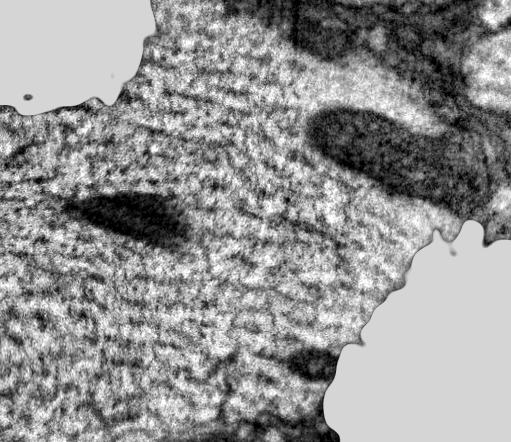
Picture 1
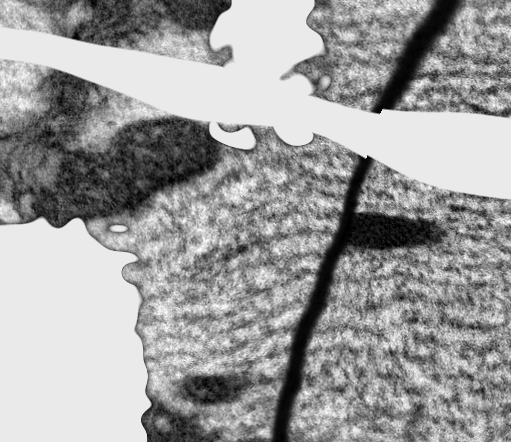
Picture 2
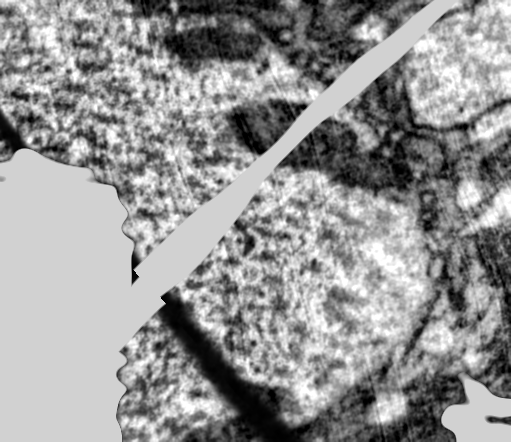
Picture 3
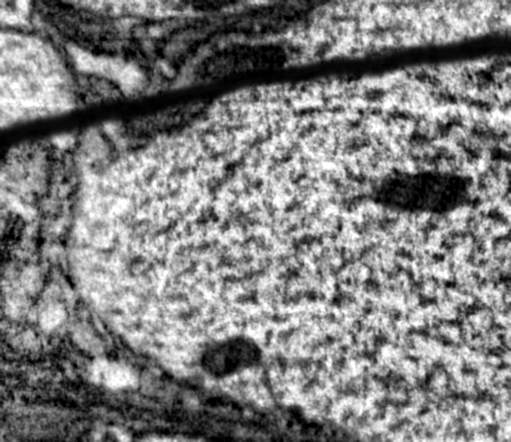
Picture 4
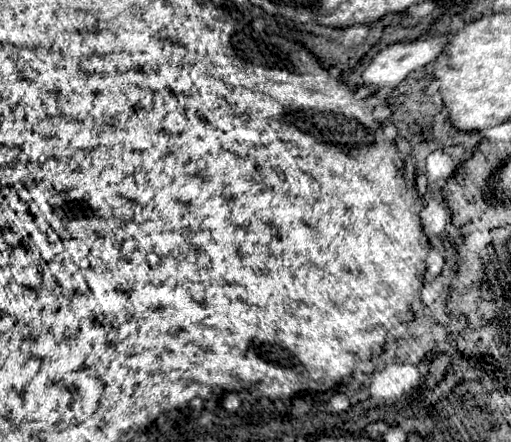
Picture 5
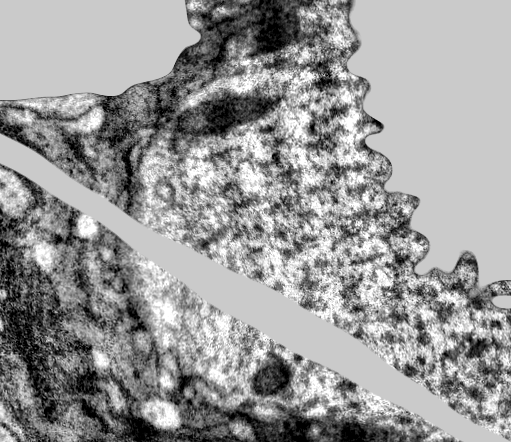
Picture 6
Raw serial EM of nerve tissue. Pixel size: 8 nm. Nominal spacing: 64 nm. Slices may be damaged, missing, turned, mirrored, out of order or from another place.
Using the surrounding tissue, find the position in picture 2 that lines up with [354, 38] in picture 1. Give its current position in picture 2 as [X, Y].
[161, 5]

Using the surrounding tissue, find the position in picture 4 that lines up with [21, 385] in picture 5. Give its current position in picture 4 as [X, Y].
[478, 364]

